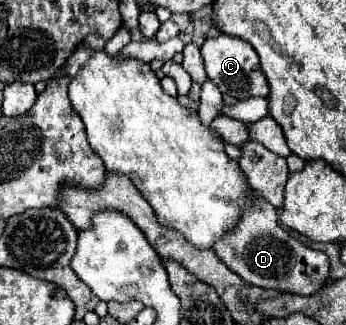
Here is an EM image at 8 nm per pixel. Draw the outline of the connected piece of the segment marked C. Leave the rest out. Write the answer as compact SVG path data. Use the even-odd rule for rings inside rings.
M222 34L218 38L206 40L202 46L202 58L206 64L208 78L220 88L222 94L228 94L236 100L248 100L248 98L268 98L270 86L268 80L260 68L260 60L256 50L242 38L234 38L228 34Z

